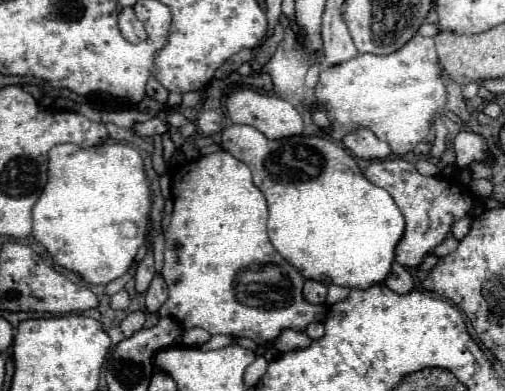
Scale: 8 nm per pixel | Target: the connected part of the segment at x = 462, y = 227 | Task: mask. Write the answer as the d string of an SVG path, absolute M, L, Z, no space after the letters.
M471 217L459 219L459 221L455 221L455 223L451 225L451 235L453 235L455 239L463 239L463 237L467 235L469 227L471 227Z

